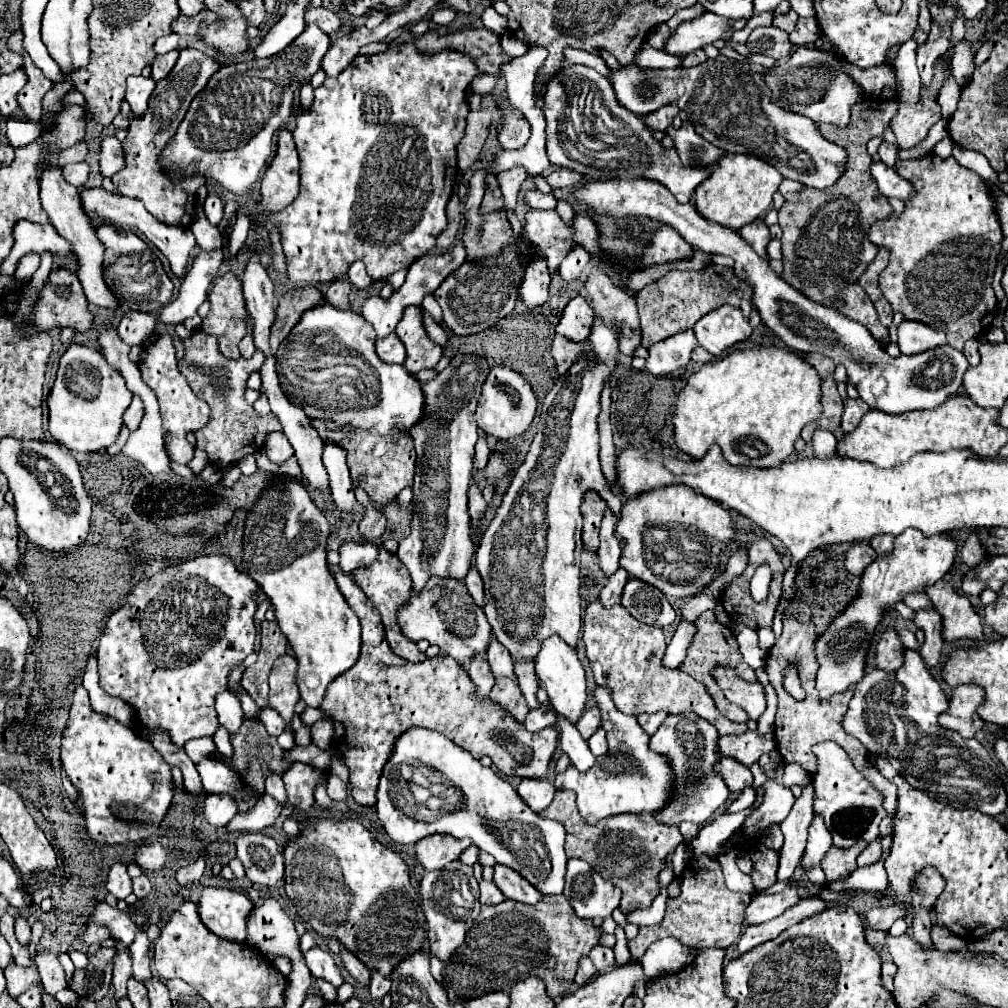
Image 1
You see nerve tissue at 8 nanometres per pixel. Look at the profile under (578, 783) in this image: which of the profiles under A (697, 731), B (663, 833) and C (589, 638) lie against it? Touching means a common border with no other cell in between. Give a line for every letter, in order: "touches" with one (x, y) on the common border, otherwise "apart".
A: touches (669, 769)
B: touches (604, 817)
C: touches (615, 703)

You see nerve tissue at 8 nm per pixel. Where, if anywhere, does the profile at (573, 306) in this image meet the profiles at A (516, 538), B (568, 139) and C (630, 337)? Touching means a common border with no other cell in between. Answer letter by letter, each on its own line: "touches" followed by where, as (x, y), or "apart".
A: touches (590, 327)
B: apart
C: touches (592, 308)

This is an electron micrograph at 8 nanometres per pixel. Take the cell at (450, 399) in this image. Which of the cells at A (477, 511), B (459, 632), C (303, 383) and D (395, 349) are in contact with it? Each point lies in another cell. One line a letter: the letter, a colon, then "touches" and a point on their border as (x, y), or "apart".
A: touches (468, 507)
B: touches (438, 578)
C: touches (424, 410)
D: apart

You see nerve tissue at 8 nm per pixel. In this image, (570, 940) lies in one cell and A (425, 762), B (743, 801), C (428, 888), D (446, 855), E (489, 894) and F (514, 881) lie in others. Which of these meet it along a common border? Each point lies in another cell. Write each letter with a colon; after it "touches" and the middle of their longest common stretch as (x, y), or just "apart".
A: touches (553, 894)
B: apart
C: touches (465, 934)
D: apart
E: touches (492, 903)
F: touches (525, 903)

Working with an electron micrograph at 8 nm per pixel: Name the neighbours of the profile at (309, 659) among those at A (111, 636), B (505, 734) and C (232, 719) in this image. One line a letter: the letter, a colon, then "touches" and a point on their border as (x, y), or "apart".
A: touches (253, 579)
B: touches (345, 599)
C: apart

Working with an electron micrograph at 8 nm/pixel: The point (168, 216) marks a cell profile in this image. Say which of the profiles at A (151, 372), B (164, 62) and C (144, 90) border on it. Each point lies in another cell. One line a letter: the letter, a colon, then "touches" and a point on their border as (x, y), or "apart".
A: apart
B: touches (171, 70)
C: touches (148, 101)

